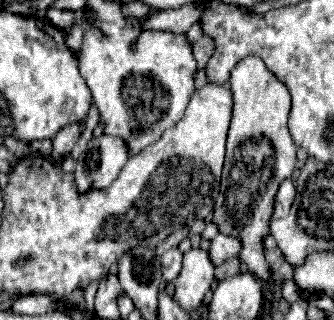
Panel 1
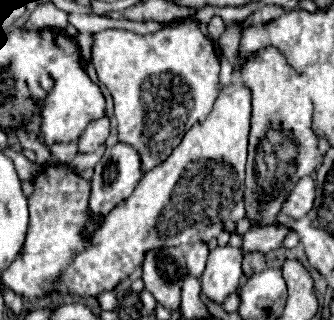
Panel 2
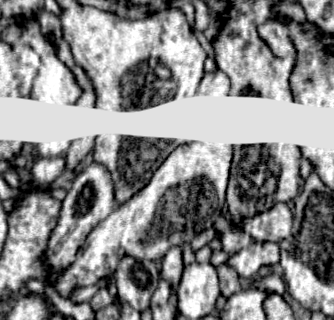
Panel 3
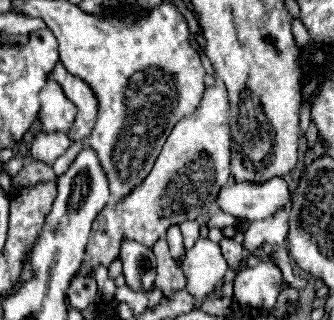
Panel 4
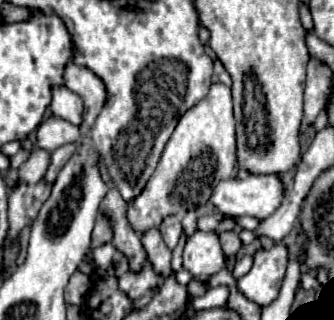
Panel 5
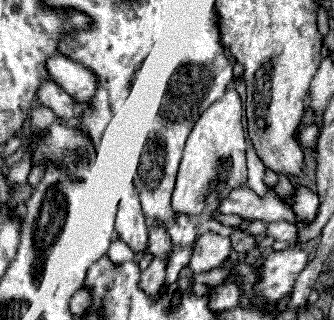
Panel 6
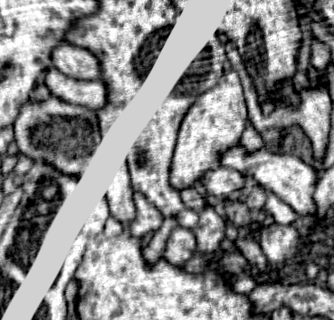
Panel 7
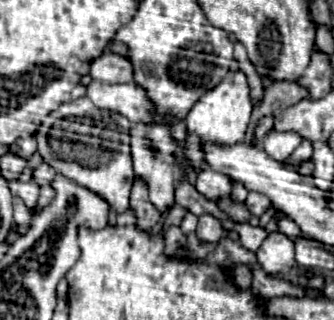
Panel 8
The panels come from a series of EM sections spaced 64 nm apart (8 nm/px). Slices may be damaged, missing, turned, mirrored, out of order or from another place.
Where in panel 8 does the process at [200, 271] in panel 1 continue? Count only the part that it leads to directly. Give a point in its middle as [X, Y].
[210, 231]

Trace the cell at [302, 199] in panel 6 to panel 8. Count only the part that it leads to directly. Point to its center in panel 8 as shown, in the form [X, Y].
[296, 196]

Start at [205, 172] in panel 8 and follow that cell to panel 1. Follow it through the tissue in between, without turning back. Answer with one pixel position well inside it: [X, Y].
[287, 192]

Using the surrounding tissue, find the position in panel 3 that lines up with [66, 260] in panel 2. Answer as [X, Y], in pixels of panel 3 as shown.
[41, 269]

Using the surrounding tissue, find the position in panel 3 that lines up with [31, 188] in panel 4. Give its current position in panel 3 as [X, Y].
[32, 203]

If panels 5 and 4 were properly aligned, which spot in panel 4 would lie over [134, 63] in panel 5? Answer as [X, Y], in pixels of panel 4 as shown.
[128, 69]

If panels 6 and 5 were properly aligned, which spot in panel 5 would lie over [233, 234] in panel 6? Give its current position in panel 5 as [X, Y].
[219, 228]

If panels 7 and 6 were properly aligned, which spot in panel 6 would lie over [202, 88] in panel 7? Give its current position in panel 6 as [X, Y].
[206, 104]

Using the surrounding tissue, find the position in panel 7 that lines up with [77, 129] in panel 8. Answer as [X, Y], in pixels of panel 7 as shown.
[50, 123]

